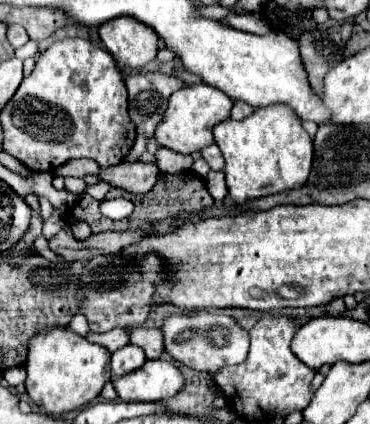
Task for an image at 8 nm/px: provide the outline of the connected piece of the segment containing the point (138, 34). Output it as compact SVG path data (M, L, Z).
M109 20L99 28L107 52L129 70L139 70L157 56L157 34L137 20Z

